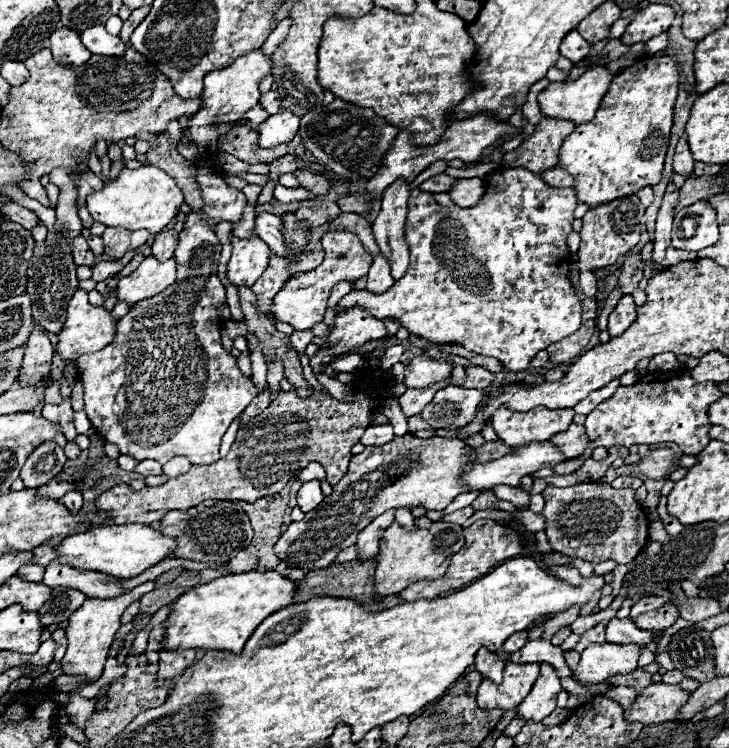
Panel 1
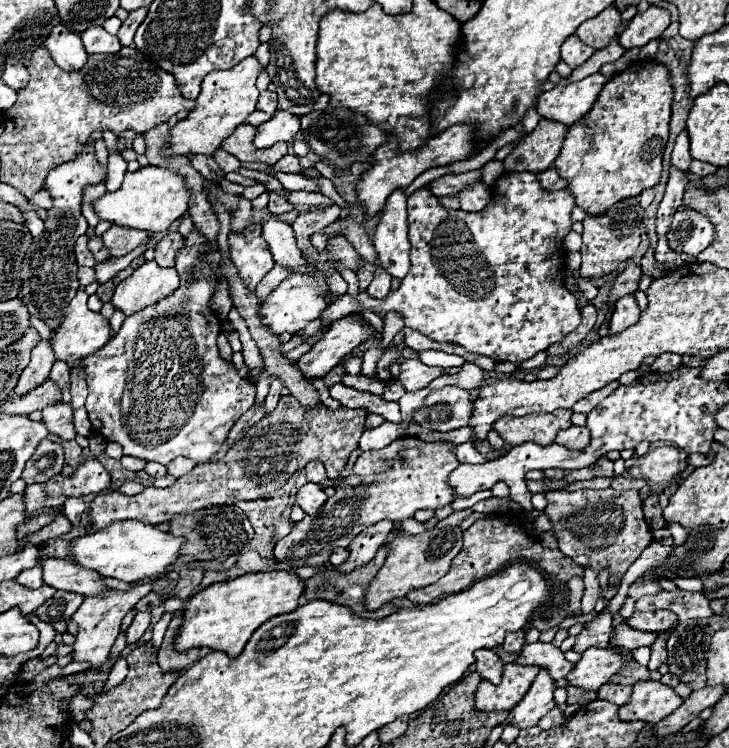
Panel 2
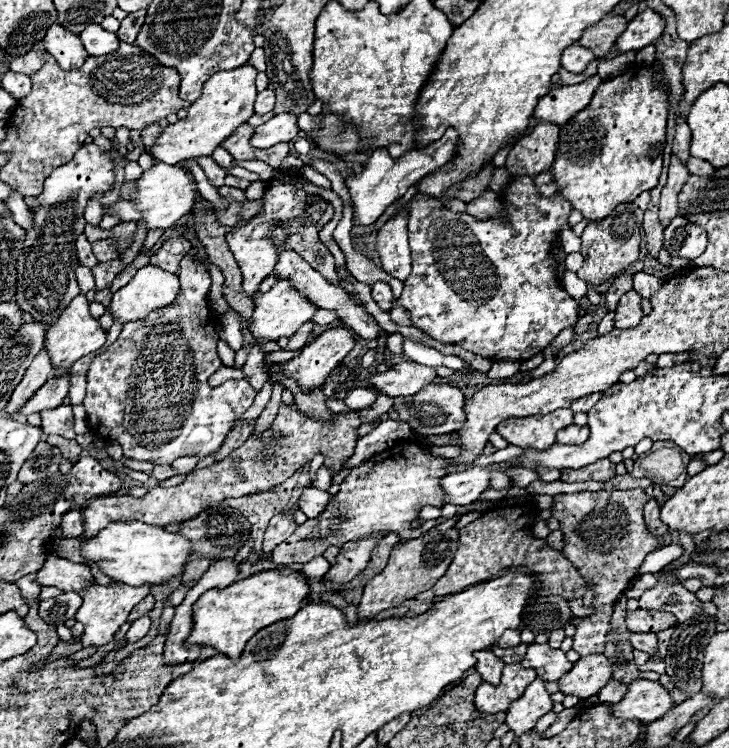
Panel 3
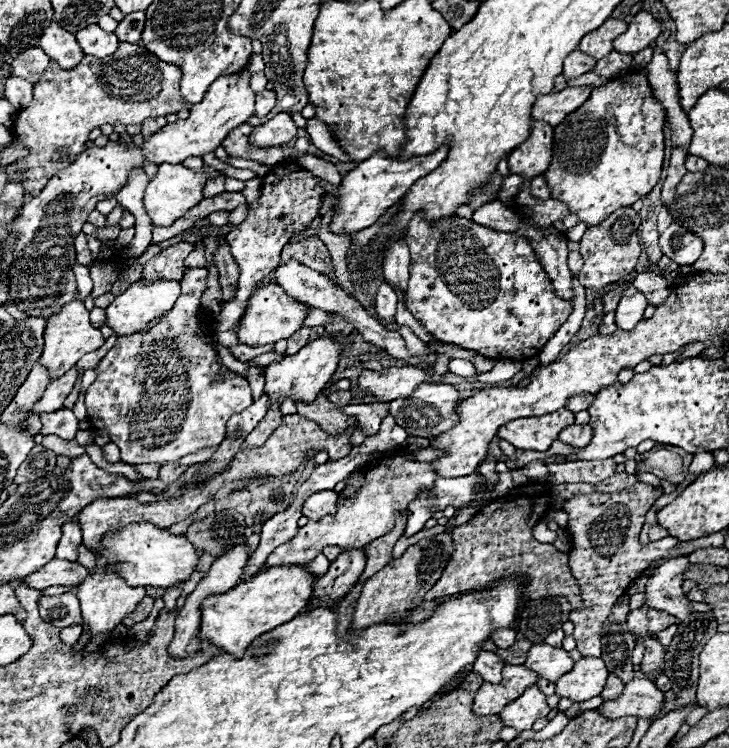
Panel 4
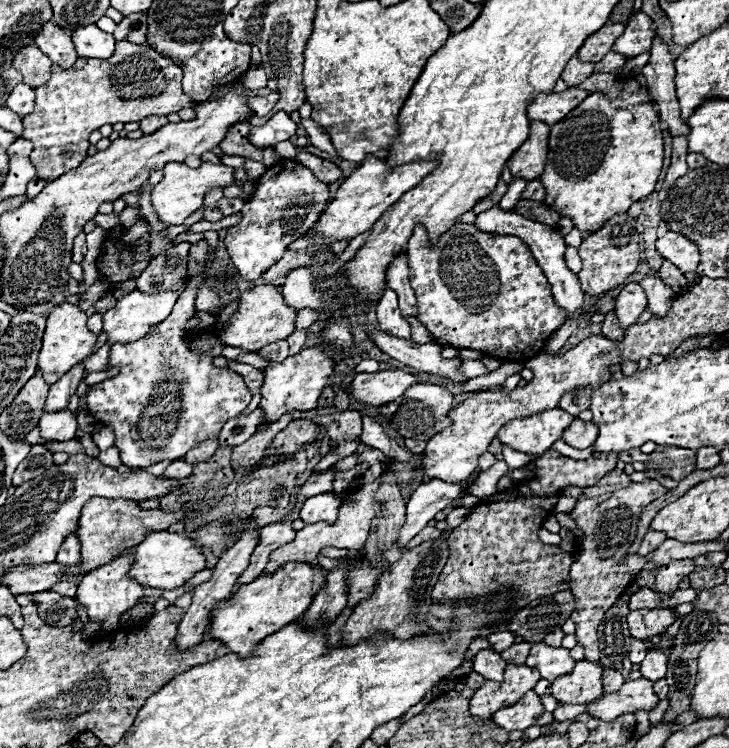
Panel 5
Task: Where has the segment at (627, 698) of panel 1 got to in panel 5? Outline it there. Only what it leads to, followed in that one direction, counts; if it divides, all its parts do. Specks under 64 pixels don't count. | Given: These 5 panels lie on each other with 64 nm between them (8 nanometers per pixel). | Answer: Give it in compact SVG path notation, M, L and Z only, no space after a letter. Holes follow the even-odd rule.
M604 666L604 678L602 678L602 682L604 682L604 690L614 692L614 690L618 690L624 684L624 678L622 678L620 672Z

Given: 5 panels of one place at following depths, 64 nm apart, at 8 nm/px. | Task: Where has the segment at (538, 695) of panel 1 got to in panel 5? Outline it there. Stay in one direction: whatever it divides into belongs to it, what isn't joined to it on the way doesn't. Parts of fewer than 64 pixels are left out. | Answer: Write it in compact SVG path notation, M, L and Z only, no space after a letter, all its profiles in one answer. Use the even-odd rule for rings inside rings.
M528 690L528 694L524 694L524 698L520 698L516 704L498 710L492 720L504 728L504 730L526 730L530 728L536 718L540 718L544 714L544 706L540 696L534 690Z

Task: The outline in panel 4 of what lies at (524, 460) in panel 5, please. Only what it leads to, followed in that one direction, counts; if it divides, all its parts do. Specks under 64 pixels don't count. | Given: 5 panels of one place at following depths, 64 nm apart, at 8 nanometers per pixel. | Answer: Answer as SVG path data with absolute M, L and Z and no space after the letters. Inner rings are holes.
M499 439L499 446L502 450L502 453L507 458L507 466L509 470L516 469L516 456L515 456L515 447L512 446L510 443L508 443L505 440Z

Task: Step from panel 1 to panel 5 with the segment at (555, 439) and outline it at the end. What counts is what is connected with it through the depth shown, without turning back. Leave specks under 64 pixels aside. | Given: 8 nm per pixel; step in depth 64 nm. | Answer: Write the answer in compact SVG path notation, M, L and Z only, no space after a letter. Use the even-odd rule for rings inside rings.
M576 418L576 420L568 426L568 430L564 430L562 440L564 440L566 444L574 446L574 448L584 450L584 448L590 448L590 446L594 444L596 436L598 436L598 428L596 428L592 422L582 422L582 420Z

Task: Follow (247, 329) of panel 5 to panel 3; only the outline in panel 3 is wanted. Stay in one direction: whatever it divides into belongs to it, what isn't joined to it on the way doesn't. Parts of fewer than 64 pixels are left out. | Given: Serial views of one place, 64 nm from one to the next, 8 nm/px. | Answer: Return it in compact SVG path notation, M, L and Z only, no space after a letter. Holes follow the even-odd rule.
M280 280L270 288L270 292L254 296L254 314L252 324L248 324L248 330L254 338L266 338L272 342L282 336L290 338L302 324L312 320L316 310L318 306L312 306L312 302L308 302L308 296L304 296L300 290L294 290L290 280Z

